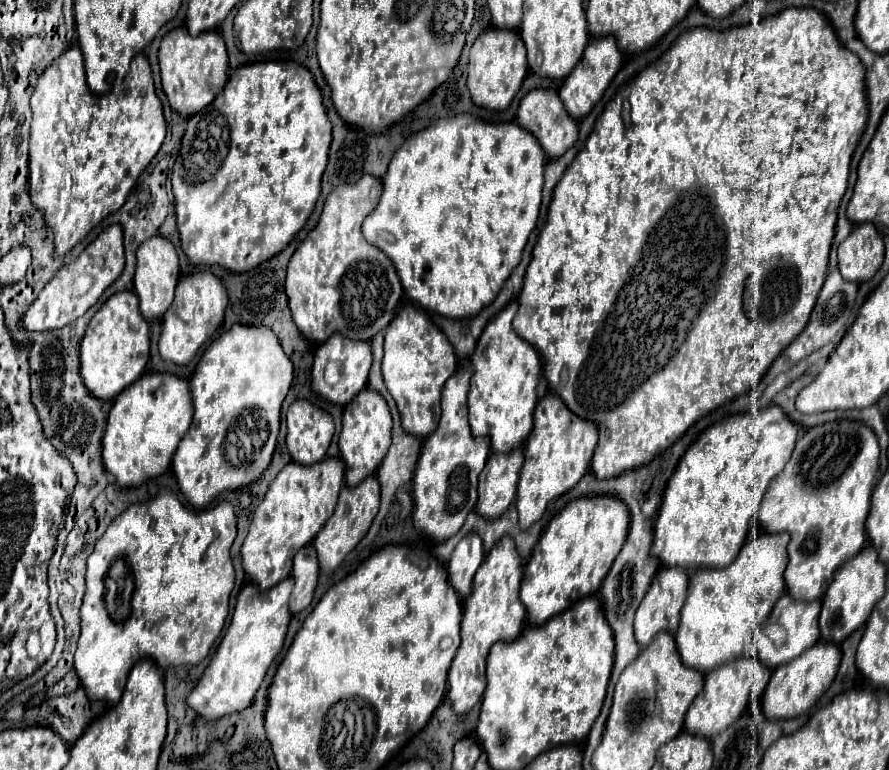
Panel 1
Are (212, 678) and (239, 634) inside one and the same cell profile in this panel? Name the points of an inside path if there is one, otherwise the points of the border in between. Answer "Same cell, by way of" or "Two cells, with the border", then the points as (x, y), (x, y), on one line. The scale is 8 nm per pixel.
Same cell, by way of (224, 649)

